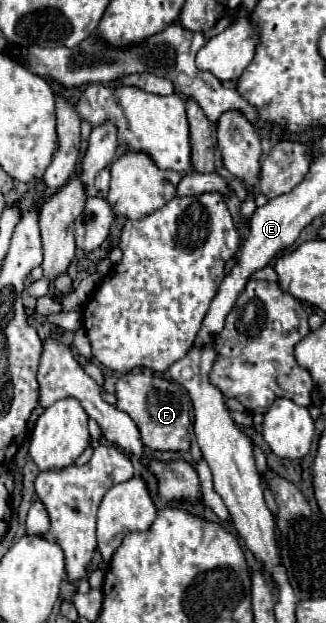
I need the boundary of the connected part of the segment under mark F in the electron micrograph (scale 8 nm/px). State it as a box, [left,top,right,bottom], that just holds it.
[115,371,189,451]

